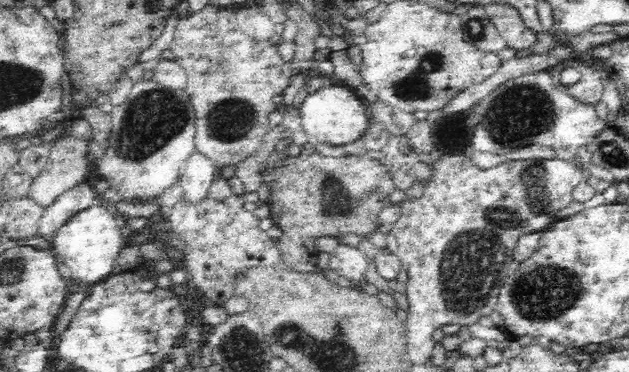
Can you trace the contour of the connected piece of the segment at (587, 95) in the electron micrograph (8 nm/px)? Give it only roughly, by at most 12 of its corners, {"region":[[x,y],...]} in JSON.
{"region":[[569,59],[549,72],[559,85],[559,74],[571,67],[581,73],[572,88],[575,99],[597,104],[603,93],[598,69]]}

